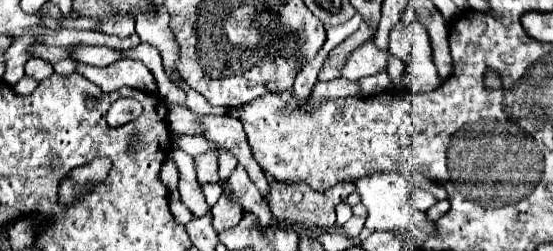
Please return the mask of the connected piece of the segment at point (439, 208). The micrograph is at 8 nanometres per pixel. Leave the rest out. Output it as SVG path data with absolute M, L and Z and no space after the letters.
M443 199L443 201L437 201L431 209L427 209L427 217L429 219L433 219L433 221L437 221L441 215L445 215L449 211L449 201L447 199Z

